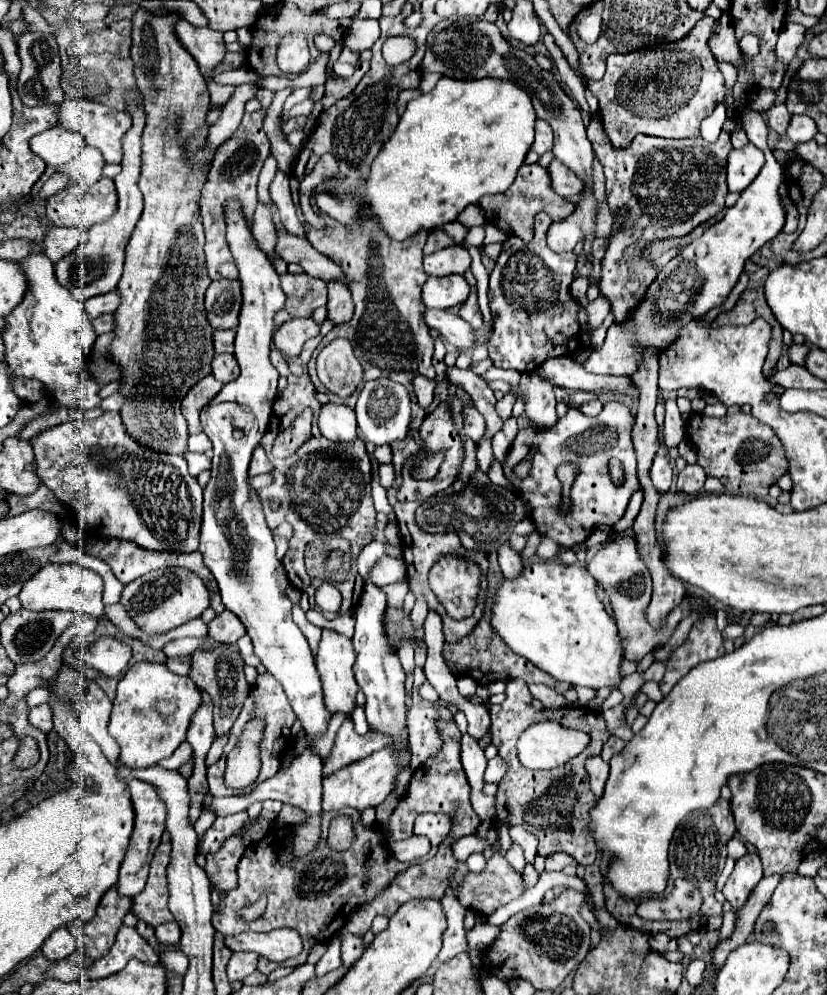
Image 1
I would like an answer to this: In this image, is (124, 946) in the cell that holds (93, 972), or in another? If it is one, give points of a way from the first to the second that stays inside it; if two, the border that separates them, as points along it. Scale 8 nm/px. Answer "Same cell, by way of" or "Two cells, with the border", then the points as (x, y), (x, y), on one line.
Same cell, by way of (104, 971)

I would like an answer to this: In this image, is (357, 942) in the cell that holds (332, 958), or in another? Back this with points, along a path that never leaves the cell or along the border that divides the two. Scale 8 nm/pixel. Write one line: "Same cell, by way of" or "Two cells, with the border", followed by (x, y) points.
Two cells, with the border (339, 933), (342, 937), (342, 964)

